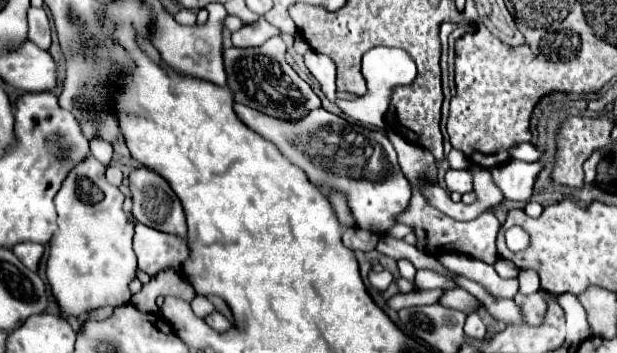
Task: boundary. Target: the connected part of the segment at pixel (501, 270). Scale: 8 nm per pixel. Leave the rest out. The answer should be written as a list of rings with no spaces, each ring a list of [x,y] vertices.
[[[498,259],[498,263],[494,265],[494,269],[496,269],[496,273],[502,277],[502,279],[510,279],[510,277],[518,277],[518,271],[520,269],[516,269],[516,265],[514,263],[510,263],[510,261],[506,261],[506,259]]]

